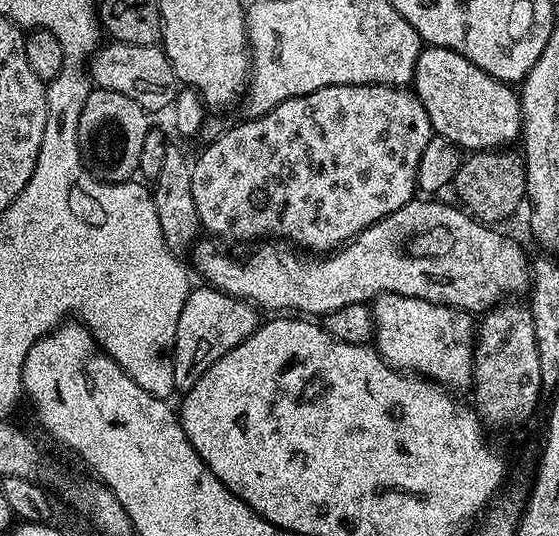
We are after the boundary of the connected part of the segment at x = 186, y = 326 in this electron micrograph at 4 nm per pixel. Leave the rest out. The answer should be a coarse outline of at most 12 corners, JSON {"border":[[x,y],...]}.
{"border":[[194,287],[173,343],[188,390],[259,327],[258,309]]}

